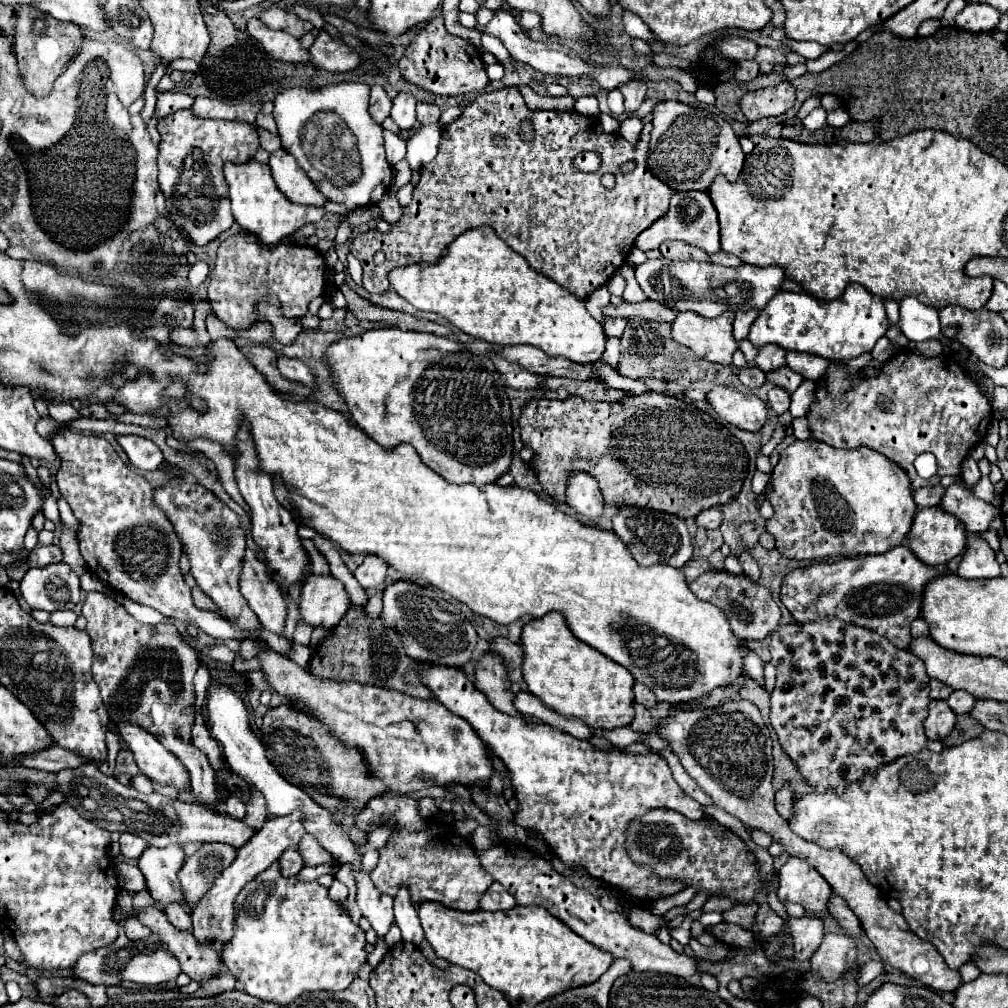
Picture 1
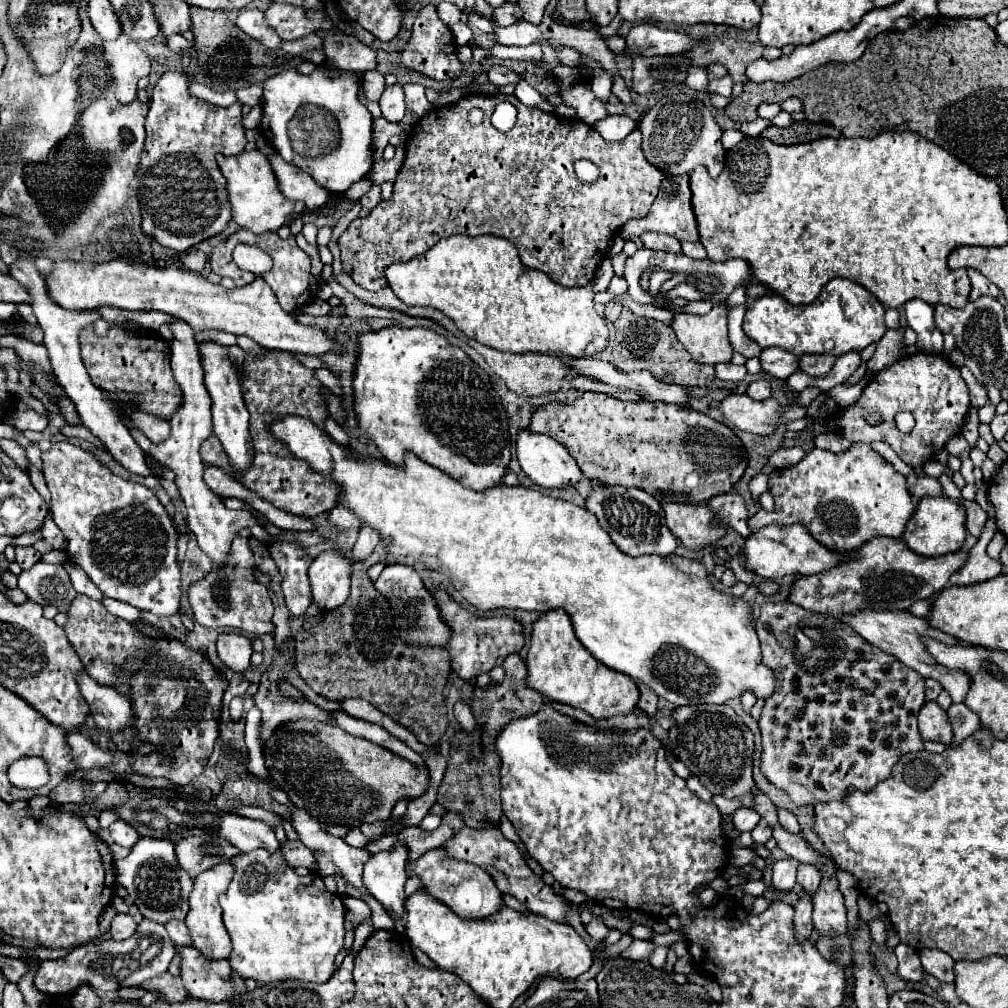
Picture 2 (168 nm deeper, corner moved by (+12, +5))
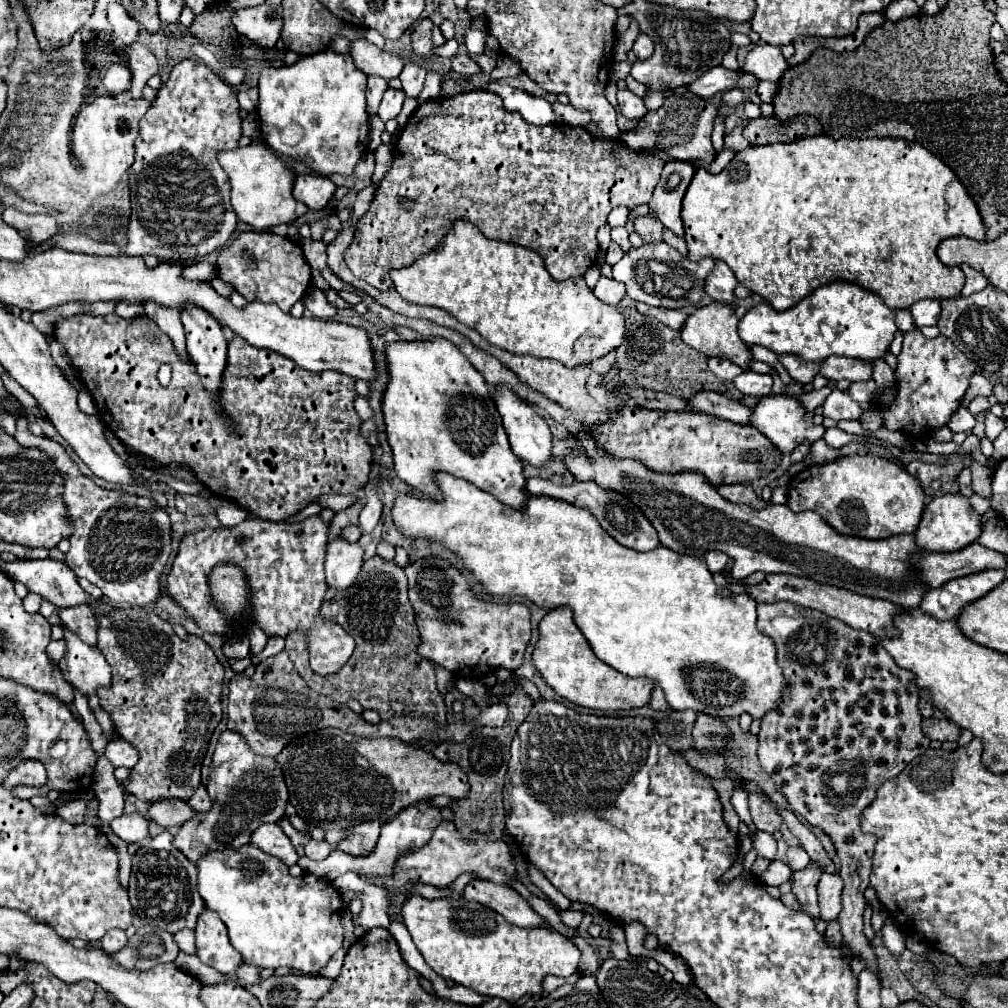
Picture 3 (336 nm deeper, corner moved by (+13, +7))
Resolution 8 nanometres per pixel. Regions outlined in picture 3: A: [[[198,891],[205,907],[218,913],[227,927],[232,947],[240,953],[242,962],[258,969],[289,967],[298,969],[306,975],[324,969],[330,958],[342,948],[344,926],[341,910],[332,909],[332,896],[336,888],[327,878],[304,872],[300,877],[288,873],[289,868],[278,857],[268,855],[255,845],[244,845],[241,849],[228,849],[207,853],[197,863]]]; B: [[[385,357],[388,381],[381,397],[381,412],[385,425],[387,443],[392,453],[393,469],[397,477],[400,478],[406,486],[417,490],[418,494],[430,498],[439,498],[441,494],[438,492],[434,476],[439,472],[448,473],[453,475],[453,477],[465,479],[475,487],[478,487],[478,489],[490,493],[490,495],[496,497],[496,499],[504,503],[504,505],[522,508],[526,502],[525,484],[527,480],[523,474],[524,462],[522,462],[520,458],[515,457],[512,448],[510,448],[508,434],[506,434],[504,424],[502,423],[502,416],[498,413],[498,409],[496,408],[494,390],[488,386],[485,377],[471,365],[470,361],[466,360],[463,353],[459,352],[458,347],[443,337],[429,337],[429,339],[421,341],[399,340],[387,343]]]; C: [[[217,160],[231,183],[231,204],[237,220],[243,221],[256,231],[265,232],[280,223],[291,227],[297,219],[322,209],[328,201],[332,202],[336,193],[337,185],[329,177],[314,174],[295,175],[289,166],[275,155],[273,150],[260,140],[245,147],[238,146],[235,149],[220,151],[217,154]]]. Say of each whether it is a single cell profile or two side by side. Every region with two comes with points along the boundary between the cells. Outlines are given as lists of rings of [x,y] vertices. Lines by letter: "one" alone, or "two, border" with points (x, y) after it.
A: one
B: one
C: two, border (295, 175), (292, 179), (291, 193), (310, 211)

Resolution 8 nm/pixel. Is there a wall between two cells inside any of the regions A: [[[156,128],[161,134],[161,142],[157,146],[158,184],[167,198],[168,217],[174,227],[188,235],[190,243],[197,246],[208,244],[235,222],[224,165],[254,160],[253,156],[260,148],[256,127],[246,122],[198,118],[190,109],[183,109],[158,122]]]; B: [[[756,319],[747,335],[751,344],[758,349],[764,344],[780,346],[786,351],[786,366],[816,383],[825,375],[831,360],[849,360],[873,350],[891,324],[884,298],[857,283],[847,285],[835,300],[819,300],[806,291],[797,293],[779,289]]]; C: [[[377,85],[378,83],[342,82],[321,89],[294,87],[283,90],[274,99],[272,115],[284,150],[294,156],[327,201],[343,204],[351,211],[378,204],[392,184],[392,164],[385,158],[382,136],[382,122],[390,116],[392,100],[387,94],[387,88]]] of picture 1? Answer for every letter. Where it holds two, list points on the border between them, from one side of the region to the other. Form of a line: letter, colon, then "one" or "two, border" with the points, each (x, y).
A: one
B: two, border (786, 351), (806, 351), (830, 360)
C: two, border (370, 84), (367, 111), (381, 125)

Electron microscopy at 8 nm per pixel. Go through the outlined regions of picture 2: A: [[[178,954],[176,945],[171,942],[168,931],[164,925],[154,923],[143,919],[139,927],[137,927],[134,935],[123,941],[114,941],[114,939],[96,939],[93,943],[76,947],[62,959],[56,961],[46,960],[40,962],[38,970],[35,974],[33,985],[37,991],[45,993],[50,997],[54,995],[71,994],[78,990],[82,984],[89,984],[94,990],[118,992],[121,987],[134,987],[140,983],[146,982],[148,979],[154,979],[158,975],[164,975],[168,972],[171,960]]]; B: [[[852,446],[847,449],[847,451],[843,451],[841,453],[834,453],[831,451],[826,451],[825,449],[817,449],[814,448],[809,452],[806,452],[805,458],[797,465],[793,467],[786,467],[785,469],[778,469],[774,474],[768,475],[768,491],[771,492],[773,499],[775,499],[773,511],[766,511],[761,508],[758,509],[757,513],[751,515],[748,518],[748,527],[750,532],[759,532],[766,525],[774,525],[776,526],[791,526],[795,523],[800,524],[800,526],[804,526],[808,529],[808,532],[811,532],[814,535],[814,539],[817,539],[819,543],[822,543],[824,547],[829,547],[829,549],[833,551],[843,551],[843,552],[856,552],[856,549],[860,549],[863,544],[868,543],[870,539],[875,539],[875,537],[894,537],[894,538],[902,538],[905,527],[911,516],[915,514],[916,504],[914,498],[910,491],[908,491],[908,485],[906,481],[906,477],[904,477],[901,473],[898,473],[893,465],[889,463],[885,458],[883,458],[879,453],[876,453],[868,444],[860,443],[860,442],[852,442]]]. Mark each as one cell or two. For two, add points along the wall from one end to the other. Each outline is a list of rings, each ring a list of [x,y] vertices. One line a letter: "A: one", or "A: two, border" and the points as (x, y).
A: one
B: one

